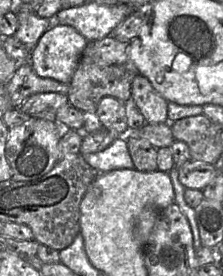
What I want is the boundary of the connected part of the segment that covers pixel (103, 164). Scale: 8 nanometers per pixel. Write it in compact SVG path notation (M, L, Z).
M118 137L104 151L93 154L79 154L79 156L100 173L134 168L125 137Z

